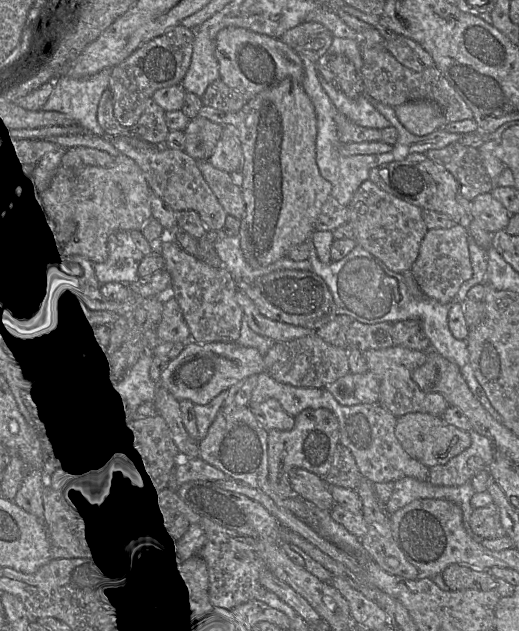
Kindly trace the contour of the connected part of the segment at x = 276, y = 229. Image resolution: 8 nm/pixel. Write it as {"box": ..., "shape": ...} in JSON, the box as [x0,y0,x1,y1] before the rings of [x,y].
{"box":[198,78,332,268],"shape":[[[285,78],[275,87],[250,98],[238,112],[224,112],[203,105],[198,116],[222,126],[233,125],[239,131],[243,152],[240,187],[245,213],[241,218],[238,236],[245,260],[251,267],[260,268],[287,257],[294,247],[312,236],[322,206],[332,191],[331,183],[320,174],[317,166],[317,118],[314,106],[302,84],[294,79]]]}

